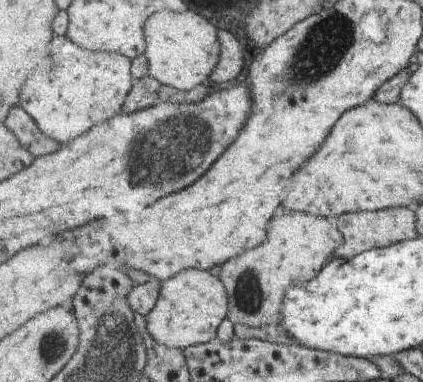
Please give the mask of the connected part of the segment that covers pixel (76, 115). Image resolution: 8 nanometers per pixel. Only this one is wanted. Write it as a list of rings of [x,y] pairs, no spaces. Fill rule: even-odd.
[[[69,37],[53,39],[51,57],[53,57],[53,69],[35,69],[23,83],[21,93],[19,93],[20,107],[23,107],[33,117],[48,136],[63,145],[68,144],[85,132],[89,132],[93,126],[105,123],[122,112],[125,100],[135,82],[131,75],[131,59],[129,57],[125,57],[121,53],[89,51],[89,49],[83,49],[83,47],[75,45],[73,41],[69,41]]]

